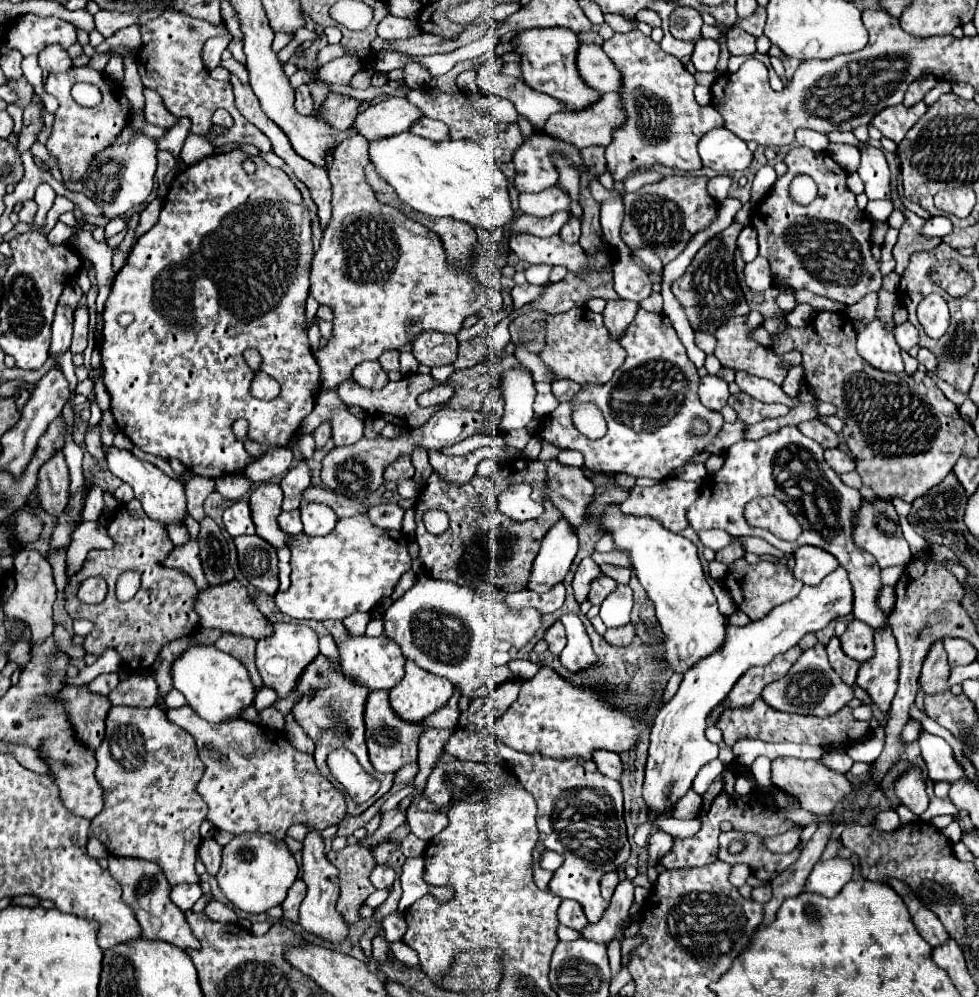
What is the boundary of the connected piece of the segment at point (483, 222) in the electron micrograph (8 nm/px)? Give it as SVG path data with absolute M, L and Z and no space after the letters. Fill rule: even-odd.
M403 131L391 137L369 141L369 161L373 163L377 175L397 191L403 203L407 203L415 211L421 211L429 217L451 217L451 219L465 221L473 227L495 231L495 229L501 229L513 215L509 193L507 193L507 185L509 185L507 177L501 173L495 161L491 161L485 153L481 153L481 147L475 141L467 141L467 139L431 141L419 135L413 135L411 131Z

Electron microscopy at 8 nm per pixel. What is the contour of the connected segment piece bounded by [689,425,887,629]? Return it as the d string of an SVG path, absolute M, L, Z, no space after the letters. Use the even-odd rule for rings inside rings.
M795 425L783 427L771 435L765 435L755 441L739 441L725 451L725 463L719 473L707 477L701 487L701 495L693 507L689 507L689 523L699 531L707 529L723 529L729 535L755 535L763 537L773 547L781 549L783 553L793 553L801 545L815 545L831 555L835 555L841 567L849 573L849 581L855 593L855 619L865 621L867 625L879 629L887 623L887 617L875 605L875 597L879 595L881 581L879 581L879 567L873 555L855 547L851 539L851 515L857 511L861 495L857 489L851 489L841 483L839 475L829 467L823 457L823 447L813 439L805 437ZM775 495L781 499L789 511L793 511L803 527L803 533L797 541L787 543L771 535L767 529L755 529L747 523L743 511L745 503L763 497Z

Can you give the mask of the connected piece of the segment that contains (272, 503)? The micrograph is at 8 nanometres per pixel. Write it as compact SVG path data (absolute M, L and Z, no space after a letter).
M263 483L257 485L255 491L251 493L249 507L251 507L253 523L257 527L257 535L267 543L271 543L275 549L283 549L283 547L289 549L293 539L277 523L277 517L281 515L281 501L283 501L281 487L273 483Z

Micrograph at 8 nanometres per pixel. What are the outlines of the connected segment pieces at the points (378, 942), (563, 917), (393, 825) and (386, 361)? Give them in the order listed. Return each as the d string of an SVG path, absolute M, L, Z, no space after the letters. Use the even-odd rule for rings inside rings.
M376 936L372 940L372 954L378 961L385 961L387 957L387 942L382 937Z
M563 899L561 907L559 907L559 921L561 921L561 925L567 925L567 927L573 927L573 929L581 931L585 927L587 917L583 913L583 907L577 901Z
M395 808L389 811L389 813L385 813L385 815L381 817L379 829L377 829L375 833L367 835L365 839L361 839L359 845L361 845L361 847L375 847L377 843L385 841L403 821L406 821L406 811L400 811L398 808Z
M389 351L379 357L379 363L383 363L383 369L389 371L399 371L399 351Z

